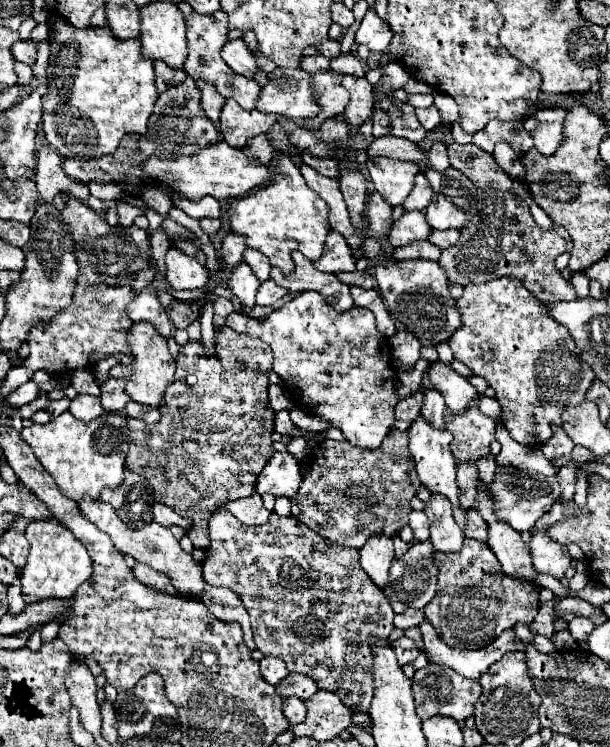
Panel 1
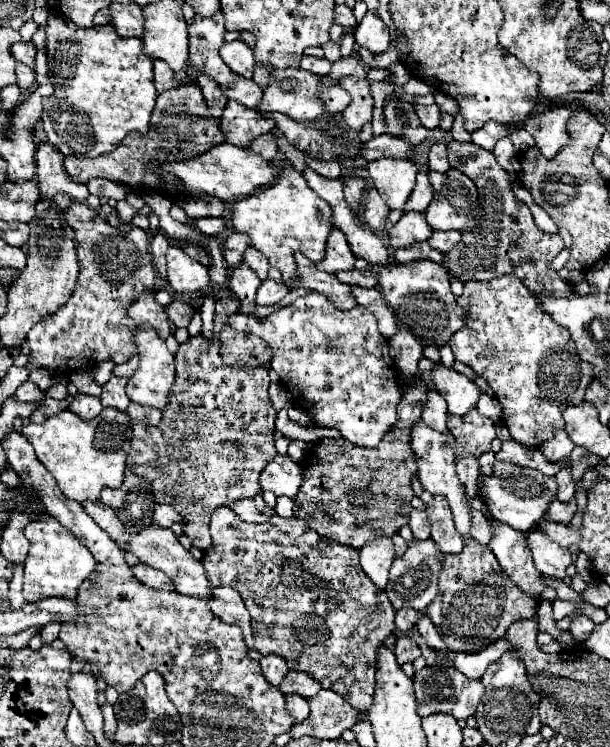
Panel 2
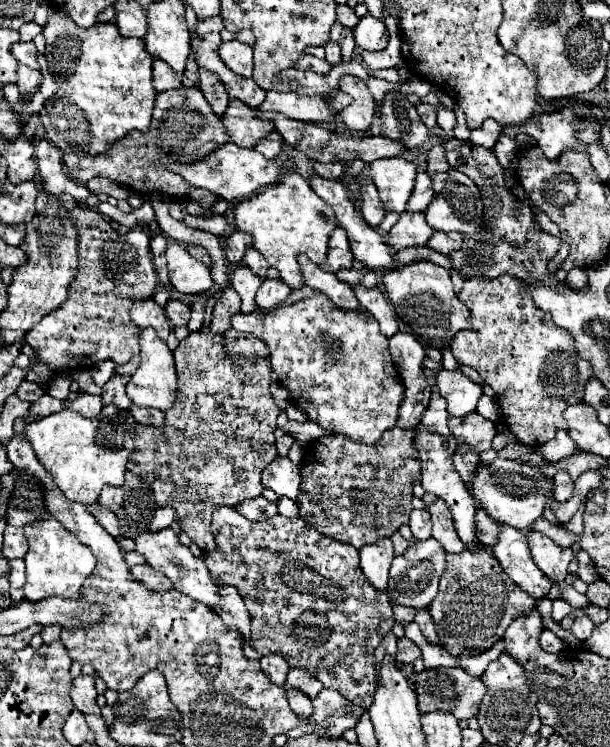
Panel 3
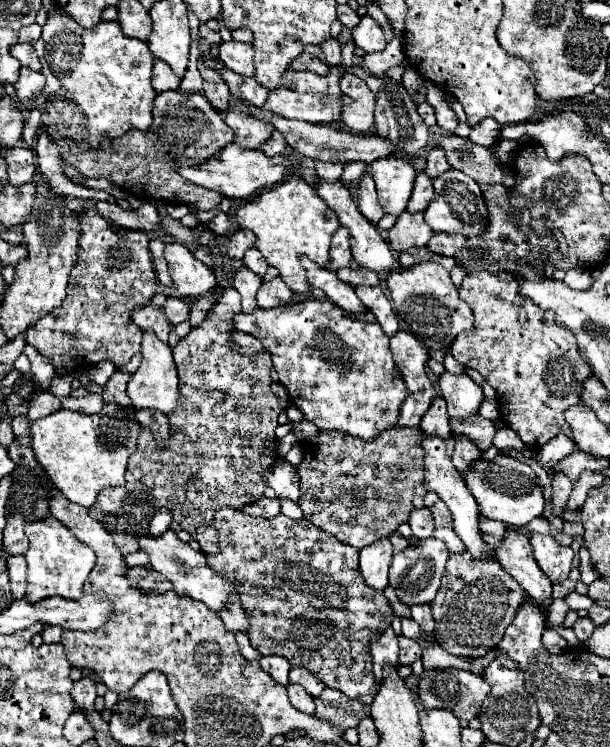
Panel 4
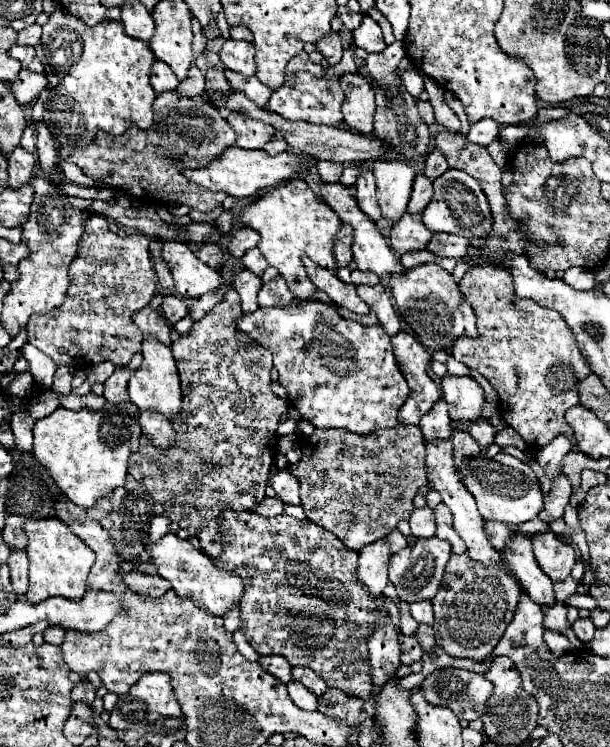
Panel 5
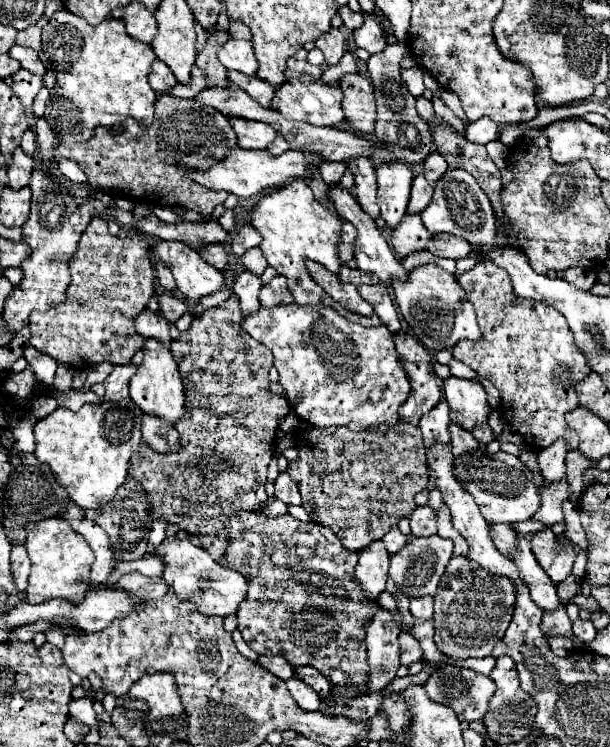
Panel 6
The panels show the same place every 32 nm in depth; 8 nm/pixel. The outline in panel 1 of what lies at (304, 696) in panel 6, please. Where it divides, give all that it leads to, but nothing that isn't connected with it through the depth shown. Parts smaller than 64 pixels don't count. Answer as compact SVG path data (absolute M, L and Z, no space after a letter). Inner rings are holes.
M286 698L284 704L282 704L282 710L284 710L284 716L288 720L290 726L296 726L304 720L306 716L306 708L304 708L304 702L298 700L298 698Z

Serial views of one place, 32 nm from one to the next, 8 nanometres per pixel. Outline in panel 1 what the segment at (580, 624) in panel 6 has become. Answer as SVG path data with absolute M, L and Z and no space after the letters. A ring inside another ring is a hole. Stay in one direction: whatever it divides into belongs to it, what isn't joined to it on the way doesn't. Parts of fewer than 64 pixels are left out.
M576 616L572 622L568 622L568 630L570 630L570 634L574 636L574 640L582 642L582 640L586 640L586 638L590 636L590 632L594 630L594 622L592 622L590 618L580 618L580 616Z

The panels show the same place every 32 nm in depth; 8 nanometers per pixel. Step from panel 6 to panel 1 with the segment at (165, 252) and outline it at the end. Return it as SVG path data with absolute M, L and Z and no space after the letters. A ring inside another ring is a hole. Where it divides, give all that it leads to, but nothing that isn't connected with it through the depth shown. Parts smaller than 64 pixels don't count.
M170 248L166 254L166 280L174 290L204 288L208 284L208 270L178 248Z

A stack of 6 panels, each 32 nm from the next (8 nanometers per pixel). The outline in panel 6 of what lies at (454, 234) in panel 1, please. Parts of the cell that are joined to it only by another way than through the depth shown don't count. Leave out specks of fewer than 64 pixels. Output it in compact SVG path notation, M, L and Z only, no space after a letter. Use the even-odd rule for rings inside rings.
M434 234L432 240L428 242L428 250L436 256L442 258L466 258L470 254L470 244L460 238L460 236L452 236L452 234Z

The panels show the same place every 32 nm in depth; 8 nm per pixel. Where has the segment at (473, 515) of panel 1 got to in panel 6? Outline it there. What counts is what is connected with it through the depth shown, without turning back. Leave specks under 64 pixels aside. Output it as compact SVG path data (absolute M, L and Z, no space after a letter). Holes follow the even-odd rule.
M488 524L488 528L490 528L494 546L504 554L514 556L516 554L516 532L508 524Z

